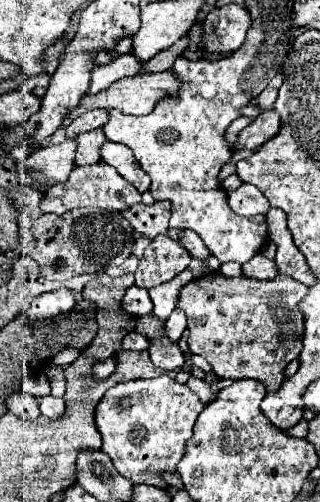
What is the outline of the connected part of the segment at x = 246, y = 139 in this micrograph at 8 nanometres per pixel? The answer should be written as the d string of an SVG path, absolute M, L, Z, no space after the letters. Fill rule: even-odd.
M272 109L264 111L246 129L242 129L238 133L238 141L236 141L236 145L232 145L232 149L234 151L242 151L242 149L256 151L266 139L270 139L278 133L278 127L280 127L278 115Z

